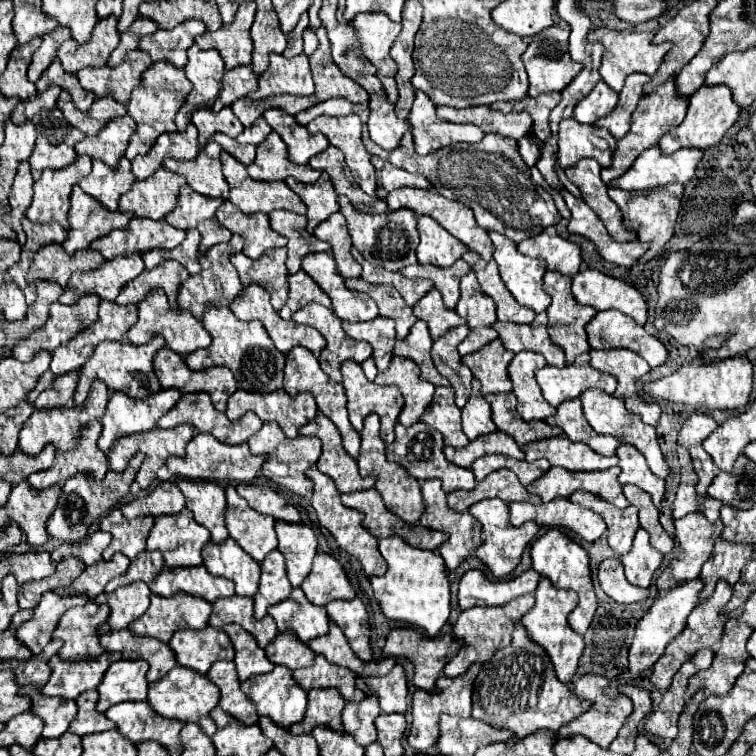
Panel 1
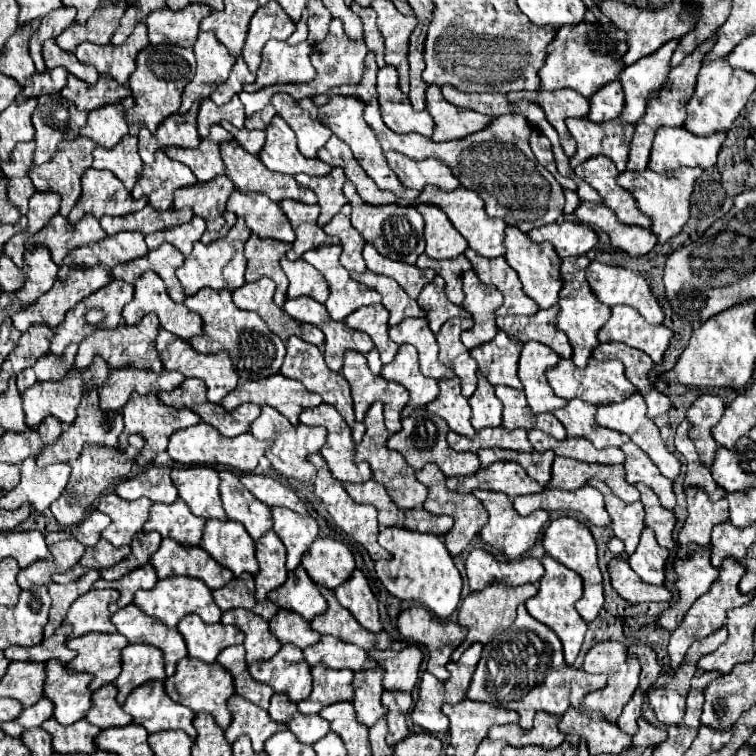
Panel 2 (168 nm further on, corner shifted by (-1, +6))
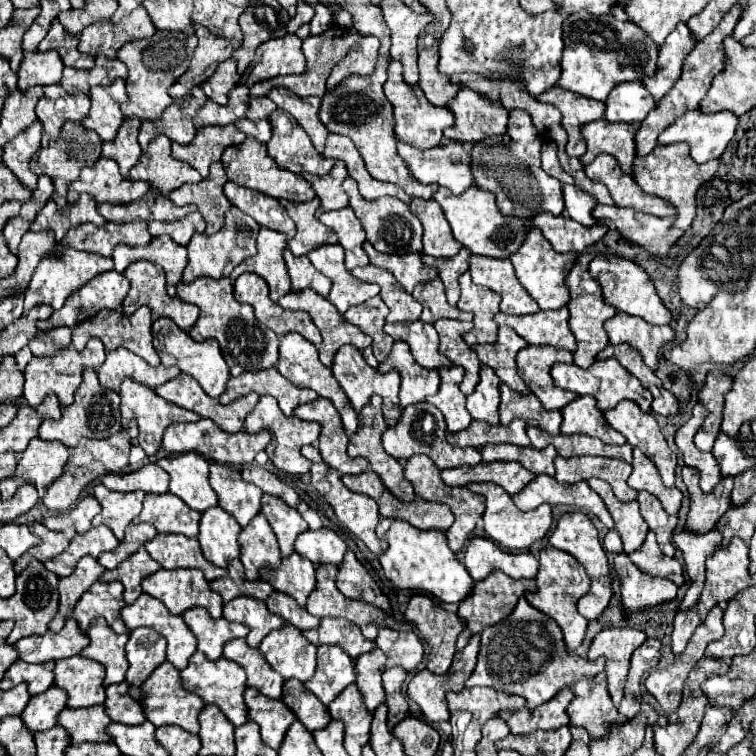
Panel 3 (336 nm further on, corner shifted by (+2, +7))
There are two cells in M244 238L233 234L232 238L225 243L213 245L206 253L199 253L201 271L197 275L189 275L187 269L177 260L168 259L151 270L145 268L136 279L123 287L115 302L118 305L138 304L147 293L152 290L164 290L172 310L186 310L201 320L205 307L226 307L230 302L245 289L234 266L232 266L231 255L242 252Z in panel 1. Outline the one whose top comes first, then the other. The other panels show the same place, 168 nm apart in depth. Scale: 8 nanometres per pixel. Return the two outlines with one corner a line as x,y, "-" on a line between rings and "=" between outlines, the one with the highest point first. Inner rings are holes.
233,234
232,238
225,243
213,245
206,253
199,253
201,271
197,275
189,275
186,282
182,284
177,296
179,310
186,310
201,320
205,307
226,307
230,302
245,289
240,282
240,278
234,266
232,266
231,255
242,252
244,238
238,234
=
168,259
151,270
145,268
136,279
123,287
115,302
118,305
138,304
152,290
164,290
172,310
179,309
177,302
180,287
189,273
177,260

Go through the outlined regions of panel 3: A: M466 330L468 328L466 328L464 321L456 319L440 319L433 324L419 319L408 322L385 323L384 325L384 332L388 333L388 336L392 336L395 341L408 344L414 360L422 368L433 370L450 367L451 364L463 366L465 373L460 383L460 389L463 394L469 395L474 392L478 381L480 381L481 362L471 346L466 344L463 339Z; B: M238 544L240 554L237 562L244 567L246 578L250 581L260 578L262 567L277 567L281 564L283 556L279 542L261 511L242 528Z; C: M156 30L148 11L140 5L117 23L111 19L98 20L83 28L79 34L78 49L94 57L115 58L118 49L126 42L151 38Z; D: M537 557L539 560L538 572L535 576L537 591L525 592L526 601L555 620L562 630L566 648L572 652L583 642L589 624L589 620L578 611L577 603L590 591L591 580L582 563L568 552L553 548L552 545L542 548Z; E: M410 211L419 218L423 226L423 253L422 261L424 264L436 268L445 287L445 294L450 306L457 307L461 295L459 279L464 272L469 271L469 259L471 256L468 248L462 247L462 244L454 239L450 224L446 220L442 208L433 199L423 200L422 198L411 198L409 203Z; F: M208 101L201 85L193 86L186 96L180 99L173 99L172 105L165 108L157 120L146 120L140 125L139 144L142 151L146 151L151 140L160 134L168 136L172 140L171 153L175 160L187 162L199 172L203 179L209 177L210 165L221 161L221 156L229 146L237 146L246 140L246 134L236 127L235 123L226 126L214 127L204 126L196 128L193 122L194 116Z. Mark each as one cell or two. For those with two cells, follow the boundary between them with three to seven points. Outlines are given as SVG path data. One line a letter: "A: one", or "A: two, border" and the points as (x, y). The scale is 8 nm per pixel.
A: two, border (433, 324), (438, 337), (438, 349), (452, 363)
B: one
C: one
D: one
E: two, border (463, 247), (452, 257), (423, 255)
F: two, border (197, 128), (188, 143), (173, 142)

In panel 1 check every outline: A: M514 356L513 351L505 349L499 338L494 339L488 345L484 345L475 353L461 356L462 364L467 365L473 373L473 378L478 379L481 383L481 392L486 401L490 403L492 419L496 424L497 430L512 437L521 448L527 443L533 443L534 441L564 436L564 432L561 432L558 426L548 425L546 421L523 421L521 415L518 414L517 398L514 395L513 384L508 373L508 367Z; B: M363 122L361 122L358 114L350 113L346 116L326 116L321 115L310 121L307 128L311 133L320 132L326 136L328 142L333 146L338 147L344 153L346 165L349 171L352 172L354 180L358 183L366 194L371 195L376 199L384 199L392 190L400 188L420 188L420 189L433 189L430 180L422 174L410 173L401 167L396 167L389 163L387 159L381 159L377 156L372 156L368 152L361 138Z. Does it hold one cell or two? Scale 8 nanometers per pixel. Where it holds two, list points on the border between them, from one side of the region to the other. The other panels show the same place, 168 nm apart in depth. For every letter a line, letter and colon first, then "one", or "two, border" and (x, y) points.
A: two, border (512, 392), (500, 391), (484, 395)
B: two, border (372, 156), (370, 161), (375, 170), (376, 194), (379, 197)

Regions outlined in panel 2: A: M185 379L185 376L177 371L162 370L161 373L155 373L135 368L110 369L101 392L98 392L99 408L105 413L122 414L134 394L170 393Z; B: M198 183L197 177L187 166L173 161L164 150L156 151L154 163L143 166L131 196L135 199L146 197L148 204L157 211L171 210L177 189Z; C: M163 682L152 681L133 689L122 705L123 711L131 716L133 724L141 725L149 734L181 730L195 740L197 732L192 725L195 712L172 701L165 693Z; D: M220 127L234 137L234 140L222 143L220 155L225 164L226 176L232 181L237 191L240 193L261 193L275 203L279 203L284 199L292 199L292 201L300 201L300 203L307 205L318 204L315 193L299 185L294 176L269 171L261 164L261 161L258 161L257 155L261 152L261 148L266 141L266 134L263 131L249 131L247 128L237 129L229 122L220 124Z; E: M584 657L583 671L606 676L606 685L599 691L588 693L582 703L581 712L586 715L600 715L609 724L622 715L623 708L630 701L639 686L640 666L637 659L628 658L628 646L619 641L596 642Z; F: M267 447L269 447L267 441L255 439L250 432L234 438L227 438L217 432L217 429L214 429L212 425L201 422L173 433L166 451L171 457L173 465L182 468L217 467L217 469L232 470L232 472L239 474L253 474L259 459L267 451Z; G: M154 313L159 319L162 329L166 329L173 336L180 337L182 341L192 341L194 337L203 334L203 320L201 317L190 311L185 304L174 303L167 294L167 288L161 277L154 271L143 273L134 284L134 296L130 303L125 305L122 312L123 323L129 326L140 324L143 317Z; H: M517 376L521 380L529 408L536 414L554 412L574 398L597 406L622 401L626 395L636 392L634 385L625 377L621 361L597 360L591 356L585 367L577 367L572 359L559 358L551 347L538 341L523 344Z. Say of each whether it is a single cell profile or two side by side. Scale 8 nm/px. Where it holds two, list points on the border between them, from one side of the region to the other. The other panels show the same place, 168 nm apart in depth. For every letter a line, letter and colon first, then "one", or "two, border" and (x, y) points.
A: one
B: one
C: one
D: two, border (233, 140), (245, 151), (256, 155)
E: one
F: one
G: one
H: two, border (560, 358), (544, 374), (552, 390), (567, 401)

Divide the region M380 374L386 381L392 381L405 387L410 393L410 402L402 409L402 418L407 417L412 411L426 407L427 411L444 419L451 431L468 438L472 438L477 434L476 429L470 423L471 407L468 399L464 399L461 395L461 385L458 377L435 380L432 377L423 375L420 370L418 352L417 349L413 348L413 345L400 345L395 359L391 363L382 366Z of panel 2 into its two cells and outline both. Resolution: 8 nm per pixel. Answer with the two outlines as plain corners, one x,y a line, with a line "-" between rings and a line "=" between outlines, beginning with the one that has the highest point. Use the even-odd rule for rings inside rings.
400,345
395,359
382,366
380,374
386,381
405,387
410,393
410,402
402,409
402,418
412,411
426,407
440,393
438,380
421,373
418,352
413,345
=
458,377
438,380
438,386
440,393
426,405
427,411
444,419
451,431
468,438
475,436
477,431
470,423
471,407
468,399
464,399
461,395

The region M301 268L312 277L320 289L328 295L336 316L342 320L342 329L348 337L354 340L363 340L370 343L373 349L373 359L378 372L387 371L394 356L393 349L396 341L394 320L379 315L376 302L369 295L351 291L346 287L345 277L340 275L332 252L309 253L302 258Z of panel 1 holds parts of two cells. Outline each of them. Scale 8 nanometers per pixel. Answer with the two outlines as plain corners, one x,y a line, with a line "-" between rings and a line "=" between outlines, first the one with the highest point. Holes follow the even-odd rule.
332,252
309,253
302,258
301,268
328,295
336,316
349,323
369,321
379,315
376,302
369,295
351,291
340,275
=
377,315
375,319
369,321
354,323
344,321
342,329
351,339
370,343
378,372
388,370
397,338
394,320

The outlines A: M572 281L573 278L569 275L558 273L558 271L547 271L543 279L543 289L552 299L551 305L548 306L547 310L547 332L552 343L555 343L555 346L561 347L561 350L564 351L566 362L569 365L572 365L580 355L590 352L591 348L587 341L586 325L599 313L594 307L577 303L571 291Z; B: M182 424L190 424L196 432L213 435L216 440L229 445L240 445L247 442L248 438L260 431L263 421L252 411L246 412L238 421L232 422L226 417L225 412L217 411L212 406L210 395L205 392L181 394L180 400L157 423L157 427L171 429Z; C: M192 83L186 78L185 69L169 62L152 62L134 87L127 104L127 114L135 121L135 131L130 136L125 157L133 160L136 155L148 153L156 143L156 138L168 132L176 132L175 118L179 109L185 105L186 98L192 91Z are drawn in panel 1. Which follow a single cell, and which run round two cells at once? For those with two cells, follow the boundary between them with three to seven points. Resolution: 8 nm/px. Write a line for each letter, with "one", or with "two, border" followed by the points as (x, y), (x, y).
A: one
B: one
C: one

